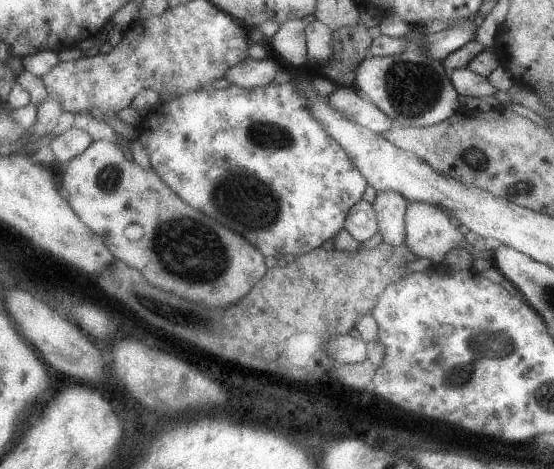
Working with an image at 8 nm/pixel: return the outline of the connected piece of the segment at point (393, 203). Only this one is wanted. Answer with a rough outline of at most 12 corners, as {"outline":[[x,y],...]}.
{"outline":[[377,192],[378,232],[387,245],[405,244],[409,200]]}

